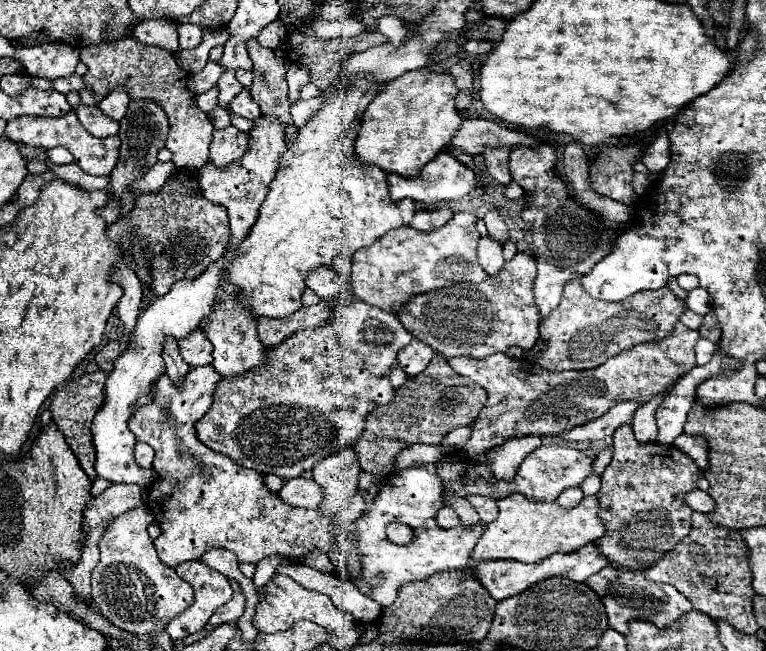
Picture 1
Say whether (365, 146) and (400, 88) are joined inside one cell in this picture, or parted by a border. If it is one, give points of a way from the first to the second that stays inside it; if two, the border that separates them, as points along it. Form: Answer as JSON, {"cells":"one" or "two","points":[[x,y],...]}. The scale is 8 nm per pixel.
{"cells":"one","points":[[395,122]]}

